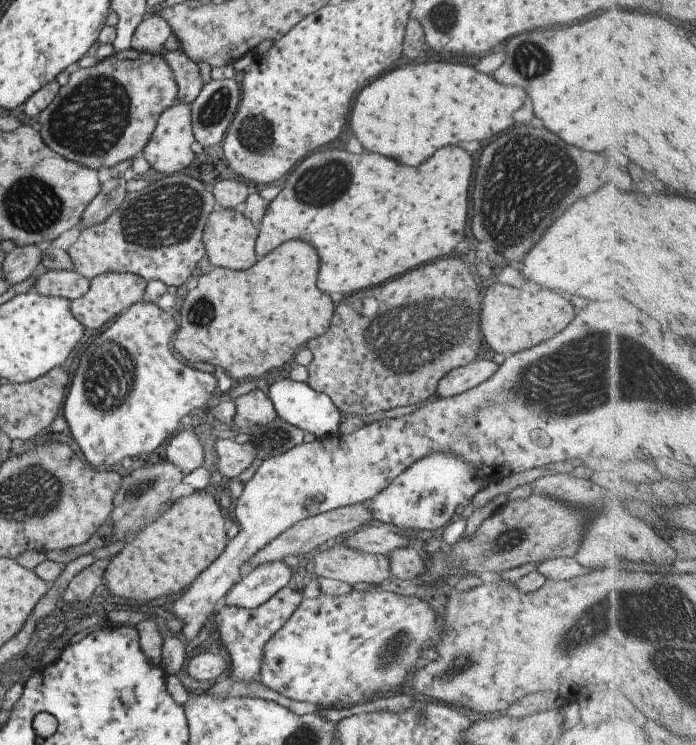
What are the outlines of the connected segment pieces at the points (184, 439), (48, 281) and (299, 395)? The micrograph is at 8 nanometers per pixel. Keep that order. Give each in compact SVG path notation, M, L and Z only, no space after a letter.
M184 428L178 431L175 436L169 438L165 446L167 463L176 466L184 475L189 474L193 469L201 467L203 450L195 435L196 430Z
M39 271L31 289L43 296L63 297L72 301L87 292L89 280L73 271Z
M289 377L273 381L264 390L272 402L276 416L281 417L287 424L302 430L304 433L311 432L315 439L338 434L337 428L339 428L341 416L325 393L318 393L307 383L293 381Z

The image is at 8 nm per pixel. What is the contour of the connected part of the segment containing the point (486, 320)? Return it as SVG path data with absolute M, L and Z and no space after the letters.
M497 282L491 286L480 308L480 336L483 344L497 354L515 354L517 350L531 348L561 332L575 316L569 300L549 290L523 290L521 294L521 290L499 286Z

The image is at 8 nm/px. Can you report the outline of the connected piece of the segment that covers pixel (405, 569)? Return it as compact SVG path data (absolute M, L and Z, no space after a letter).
M409 545L396 548L386 555L390 574L401 580L411 580L425 570L424 557Z

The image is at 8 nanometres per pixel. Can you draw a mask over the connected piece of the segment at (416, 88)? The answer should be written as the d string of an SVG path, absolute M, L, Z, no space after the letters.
M409 62L385 72L357 94L349 112L349 130L365 150L417 166L441 146L495 136L511 124L511 112L523 102L521 88L501 86L467 64Z

